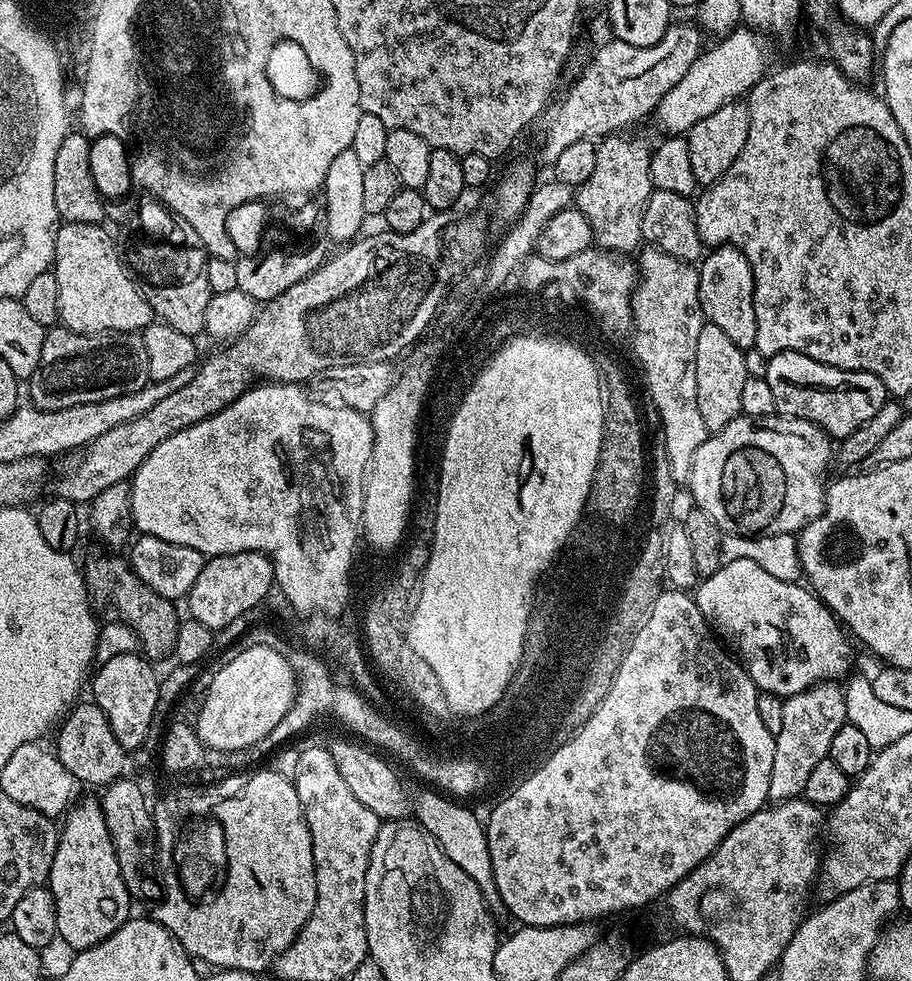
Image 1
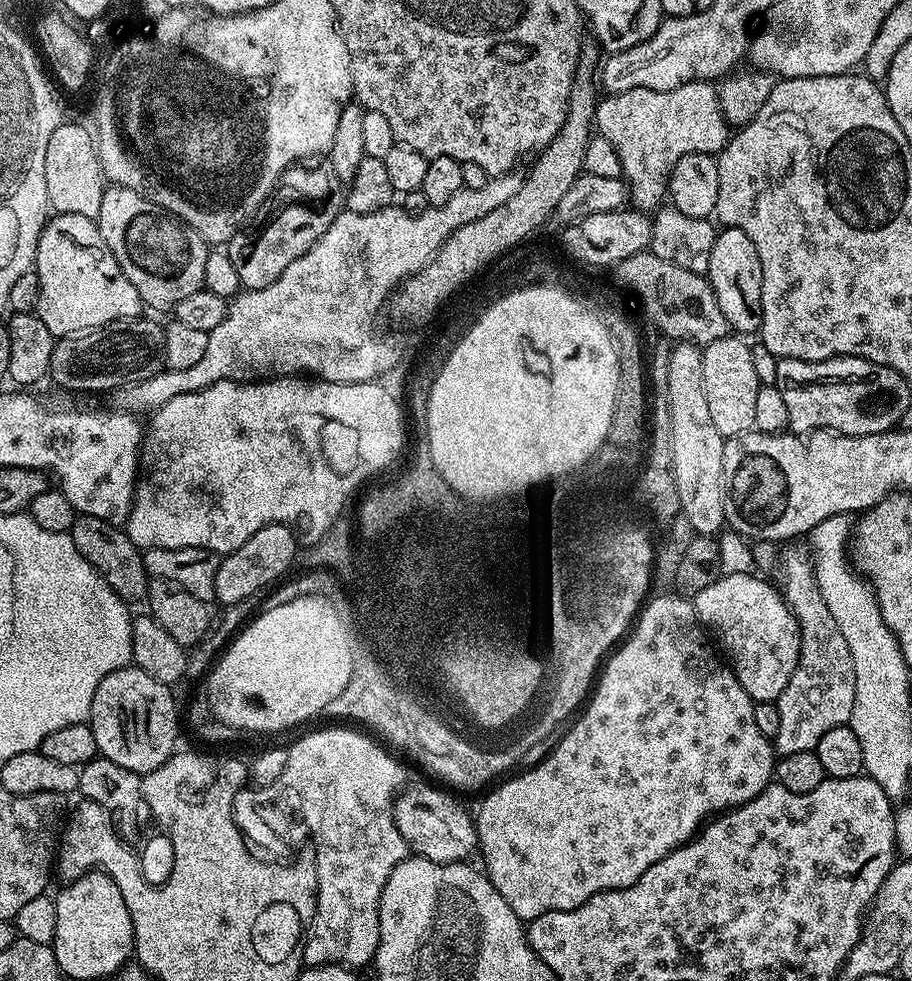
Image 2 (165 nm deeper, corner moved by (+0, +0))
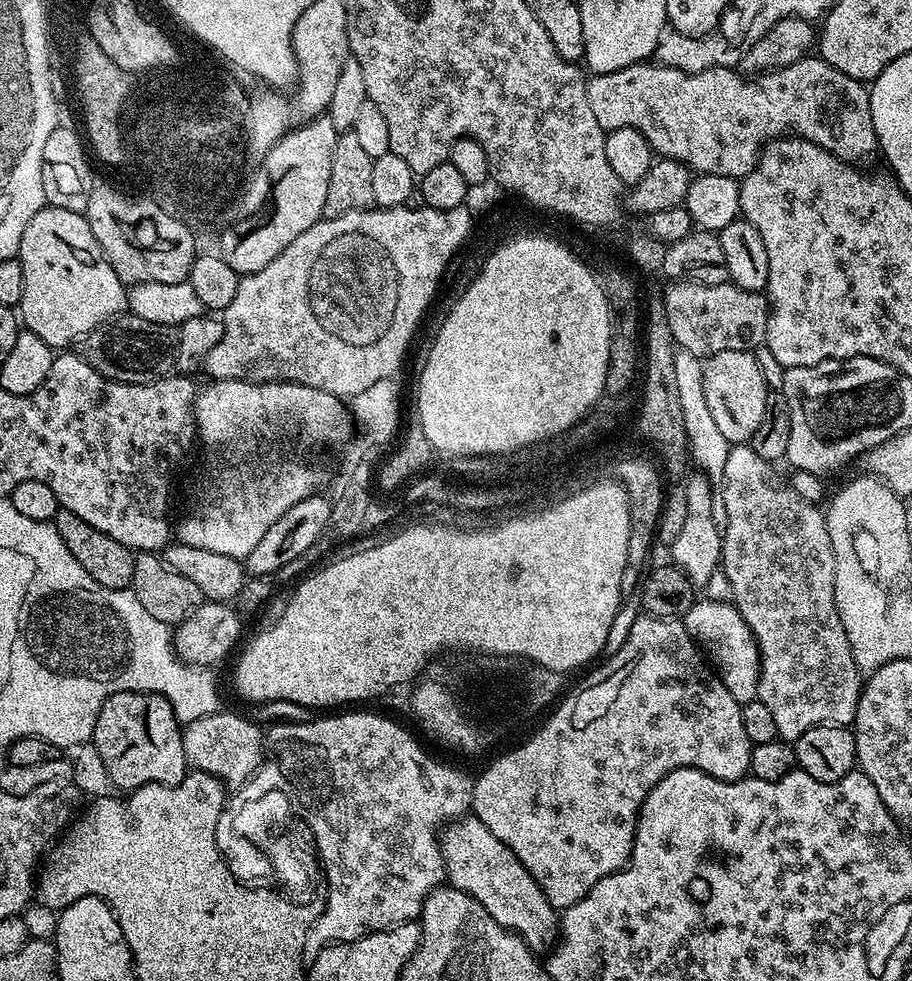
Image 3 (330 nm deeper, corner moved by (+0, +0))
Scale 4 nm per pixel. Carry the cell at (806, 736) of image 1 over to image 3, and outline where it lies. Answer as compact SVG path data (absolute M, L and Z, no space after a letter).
M738 444L729 450L729 458L726 463L726 470L723 471L722 492L718 496L724 503L722 516L722 539L720 542L720 562L726 578L729 579L730 590L733 591L731 603L742 614L746 626L750 626L753 636L756 637L756 645L760 651L760 681L758 682L758 699L769 708L770 714L774 717L776 735L785 742L795 742L799 736L806 734L814 726L823 724L851 725L856 719L856 707L862 687L862 673L856 667L850 642L846 638L846 630L842 626L842 618L838 618L838 610L834 602L834 574L836 563L834 562L834 550L830 542L830 530L823 511L820 512L815 503L810 500L803 500L792 487L779 484L771 480L773 465L767 460L758 458L754 450L748 444Z

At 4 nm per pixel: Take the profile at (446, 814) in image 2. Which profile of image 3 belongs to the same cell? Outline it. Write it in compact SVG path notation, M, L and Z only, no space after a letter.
M465 814L445 824L439 838L446 880L451 887L482 902L482 906L486 906L486 914L490 914L490 918L503 928L519 934L533 953L547 953L557 943L557 908L548 901L526 866L514 858L514 850L494 838L475 814Z

